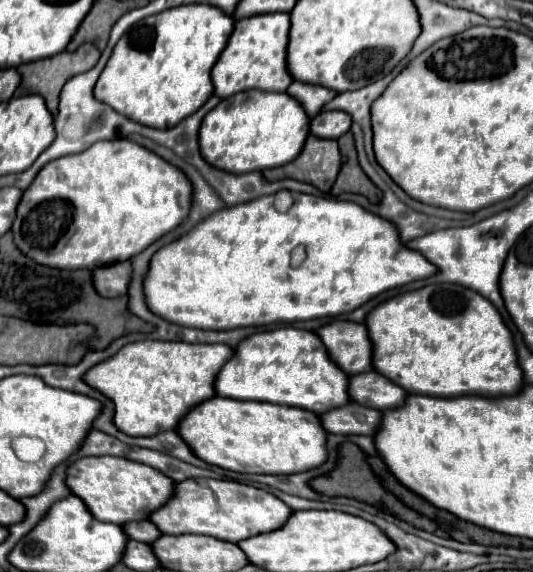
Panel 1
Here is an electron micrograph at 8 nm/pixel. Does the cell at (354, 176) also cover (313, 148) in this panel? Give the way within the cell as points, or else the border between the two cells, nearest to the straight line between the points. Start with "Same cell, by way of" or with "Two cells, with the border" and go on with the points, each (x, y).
Two cells, with the border (329, 195), (329, 192), (332, 190), (332, 187), (336, 182), (342, 164), (341, 153), (339, 150), (337, 140)

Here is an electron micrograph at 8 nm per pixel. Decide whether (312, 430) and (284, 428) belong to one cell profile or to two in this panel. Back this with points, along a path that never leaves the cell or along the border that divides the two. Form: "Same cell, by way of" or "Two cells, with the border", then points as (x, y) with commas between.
Same cell, by way of (298, 431)

